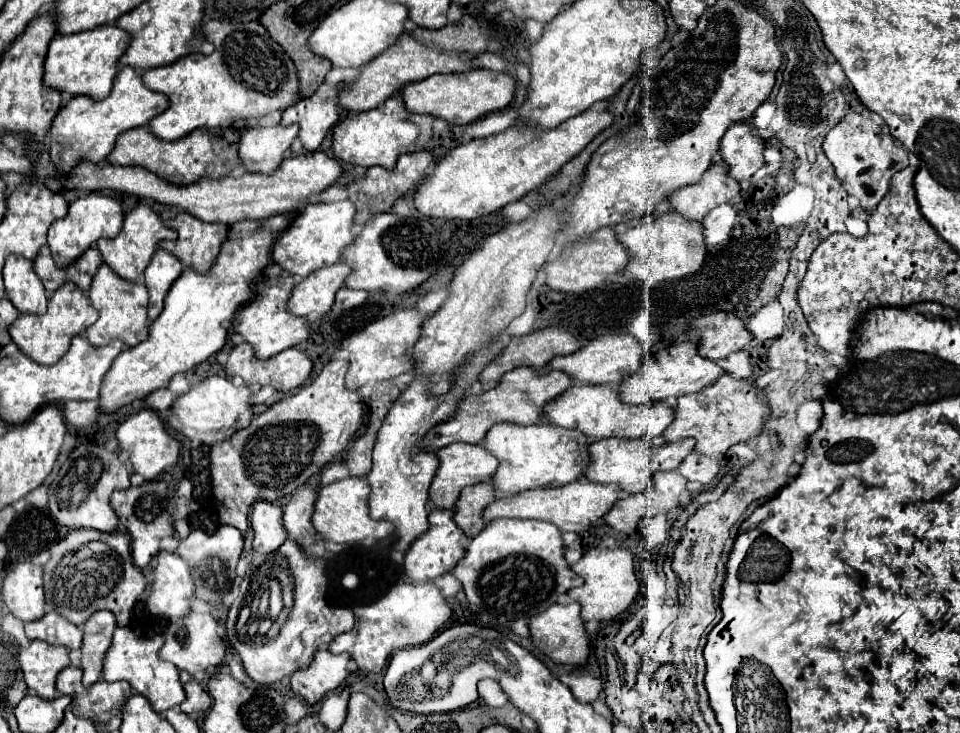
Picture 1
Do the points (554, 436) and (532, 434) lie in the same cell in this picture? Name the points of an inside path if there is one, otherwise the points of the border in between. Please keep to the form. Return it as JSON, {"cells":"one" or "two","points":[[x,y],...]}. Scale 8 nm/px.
{"cells":"one","points":[[541,441]]}

